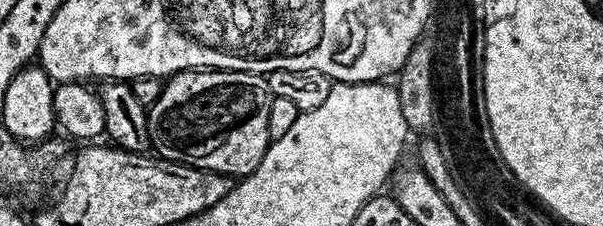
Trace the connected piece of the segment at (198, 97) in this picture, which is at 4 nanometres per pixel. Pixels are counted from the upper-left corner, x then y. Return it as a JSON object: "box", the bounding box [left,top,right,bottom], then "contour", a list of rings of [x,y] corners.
{"box":[146,69,271,179],"contour":[[[188,69],[184,73],[173,74],[163,84],[160,99],[148,106],[146,118],[153,152],[165,160],[224,173],[231,179],[247,177],[256,171],[270,146],[268,107],[271,96],[266,77],[261,73],[235,69]]]}

